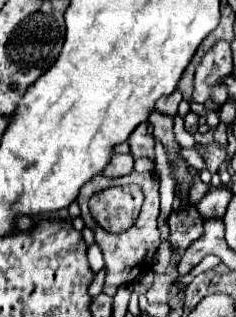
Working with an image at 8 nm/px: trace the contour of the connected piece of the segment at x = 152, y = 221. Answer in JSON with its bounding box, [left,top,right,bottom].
[78,171,160,297]

